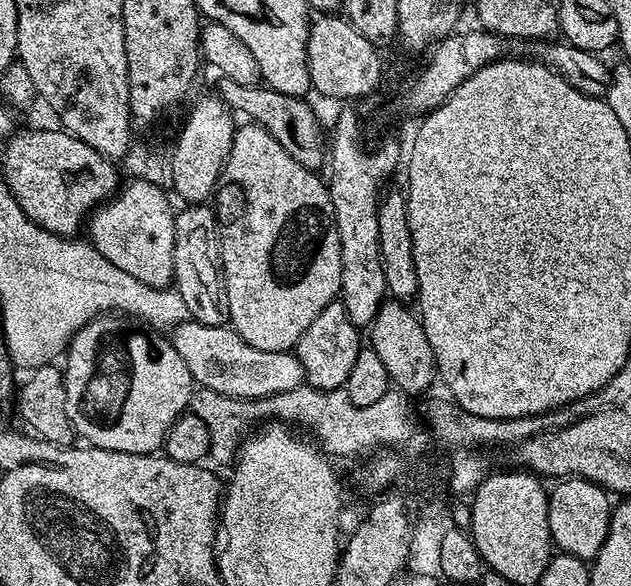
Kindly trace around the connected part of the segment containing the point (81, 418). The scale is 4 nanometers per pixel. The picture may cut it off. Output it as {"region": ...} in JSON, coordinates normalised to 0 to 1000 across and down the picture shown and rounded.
{"region":[[[195,534],[154,538],[116,572],[105,594],[106,613],[108,621],[100,621],[98,631],[108,710],[119,741],[135,742],[139,747],[135,751],[147,763],[214,776],[252,771],[276,718],[300,700],[307,655],[301,630],[295,630],[295,616],[282,609],[279,590],[265,570],[255,568],[227,543]]]}

